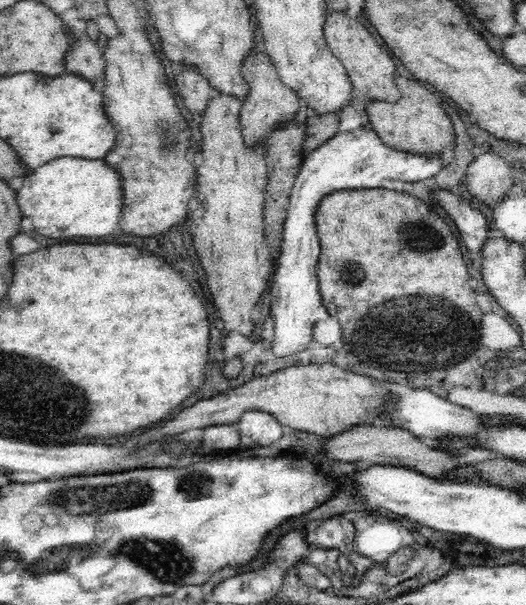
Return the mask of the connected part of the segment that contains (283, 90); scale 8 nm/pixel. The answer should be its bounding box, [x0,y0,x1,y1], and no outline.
[241,54,301,151]

